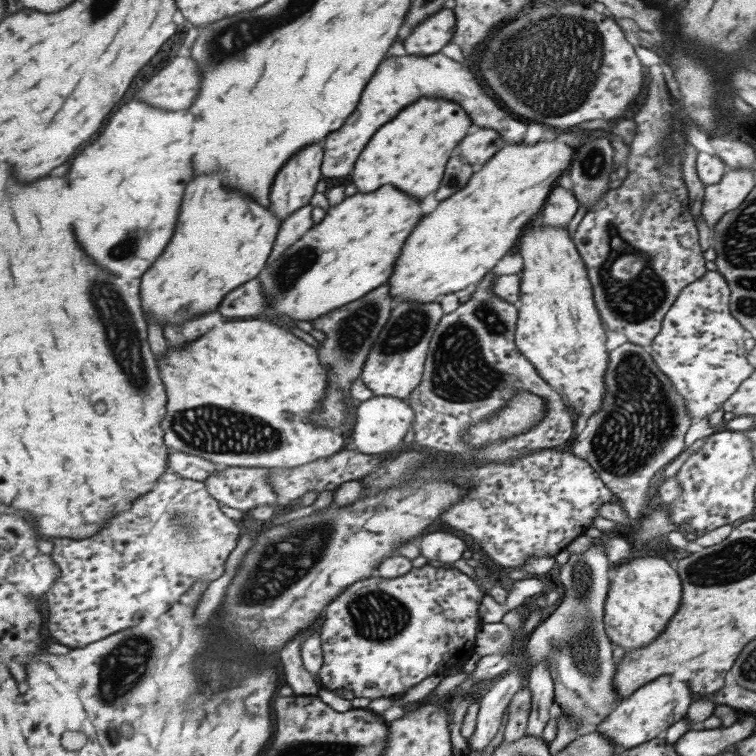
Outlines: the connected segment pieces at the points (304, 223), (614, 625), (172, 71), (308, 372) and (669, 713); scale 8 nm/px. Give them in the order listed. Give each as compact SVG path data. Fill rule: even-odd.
M308 203L306 206L295 210L295 212L287 217L285 222L281 223L281 228L277 232L277 238L275 238L273 250L271 250L269 258L267 258L267 262L275 260L289 244L297 241L301 234L305 230L309 230L311 226L313 226L313 222L311 222L311 206Z
M636 557L616 564L609 580L609 588L603 606L605 635L614 645L630 651L649 644L673 616L679 606L681 584L677 573L666 559L660 557Z
M173 58L135 92L135 100L159 110L175 112L191 106L197 90L199 72L195 70L195 64L189 58Z
M223 322L203 334L203 338L191 342L187 350L167 350L165 358L159 360L157 366L167 394L167 412L161 428L163 443L169 449L201 457L223 467L282 469L330 457L343 448L343 438L337 430L313 426L307 418L313 410L319 410L319 402L323 400L327 386L327 370L319 364L317 350L271 322Z
M671 676L655 678L636 689L628 698L621 699L619 704L614 706L615 710L607 714L607 717L599 722L599 726L595 727L595 732L603 734L611 744L615 744L617 751L637 746L663 735L671 724L684 718L690 705L690 694L685 682L679 682Z

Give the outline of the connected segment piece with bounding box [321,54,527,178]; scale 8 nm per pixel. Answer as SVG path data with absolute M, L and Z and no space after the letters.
M433 54L425 58L415 58L415 56L397 56L383 60L379 64L379 70L371 76L367 86L363 88L363 94L347 118L343 126L323 140L323 162L321 162L321 174L325 178L341 178L347 176L353 168L355 158L359 152L365 148L365 142L375 134L379 126L389 122L399 110L403 110L407 104L415 102L417 98L445 98L451 102L457 102L471 124L481 126L481 128L493 128L499 134L502 142L507 144L519 144L525 134L525 124L519 122L517 118L511 118L503 108L497 106L497 102L487 94L483 86L473 78L473 74L461 66L459 62L453 62L445 58L443 54Z

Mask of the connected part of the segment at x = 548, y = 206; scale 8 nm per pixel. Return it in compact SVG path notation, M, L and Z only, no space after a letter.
M560 187L551 188L540 213L543 215L541 224L554 227L563 227L575 215L578 208L575 195L569 190Z

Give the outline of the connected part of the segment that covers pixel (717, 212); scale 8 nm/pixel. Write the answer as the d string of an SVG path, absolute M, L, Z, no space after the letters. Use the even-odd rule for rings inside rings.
M727 169L715 184L704 185L701 217L710 229L727 212L735 210L754 186L753 171Z

